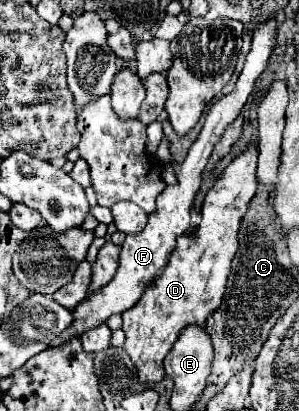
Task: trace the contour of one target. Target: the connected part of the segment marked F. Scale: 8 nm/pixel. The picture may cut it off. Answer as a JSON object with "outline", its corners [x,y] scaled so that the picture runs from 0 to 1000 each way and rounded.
{"outline":[[[896,49],[883,54],[876,63],[863,63],[863,73],[849,78],[849,92],[843,92],[843,117],[823,136],[823,151],[816,151],[816,170],[809,180],[796,185],[796,200],[789,200],[789,214],[742,234],[696,273],[689,282],[689,297],[682,297],[682,311],[662,331],[662,341],[649,345],[649,355],[635,360],[622,389],[602,399],[602,414],[595,414],[595,448],[589,453],[555,453],[555,462],[542,462],[542,472],[522,482],[522,511],[495,526],[495,545],[475,564],[462,569],[428,569],[415,594],[408,594],[408,613],[401,613],[401,652],[388,662],[388,672],[375,676],[375,686],[341,701],[334,710],[321,710],[314,720],[301,720],[294,730],[268,735],[247,754],[247,783],[227,803],[214,803],[201,818],[187,818],[174,827],[167,842],[207,842],[214,832],[227,832],[234,822],[247,818],[268,818],[281,813],[294,798],[314,798],[341,783],[355,783],[375,764],[395,764],[395,759],[415,759],[428,749],[441,749],[468,720],[482,715],[495,686],[508,686],[535,662],[542,652],[555,647],[562,628],[569,628],[569,613],[582,608],[589,599],[589,579],[602,569],[615,569],[635,550],[635,506],[642,506],[642,491],[649,491],[649,477],[676,448],[676,414],[709,375],[709,360],[722,355],[722,345],[742,336],[756,307],[809,273],[809,258],[823,253],[843,214],[849,214],[849,200],[856,190],[883,175],[890,156],[896,156],[896,141],[903,141],[903,127],[916,117],[916,102],[923,102],[923,83],[930,83],[930,49]]]}

